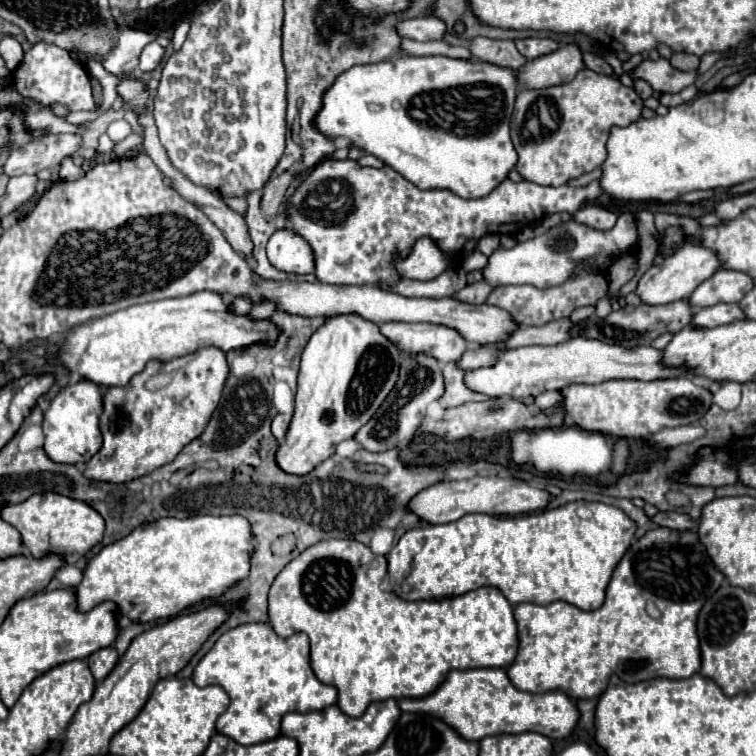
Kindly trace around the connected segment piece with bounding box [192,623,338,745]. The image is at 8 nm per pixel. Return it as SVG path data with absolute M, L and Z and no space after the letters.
M246 623L238 625L230 631L226 631L214 647L202 657L202 661L196 665L192 675L194 685L208 687L208 685L220 685L230 695L228 709L218 717L216 731L234 739L240 745L254 745L262 741L270 741L280 735L280 721L286 713L298 711L322 711L336 703L336 687L324 685L316 679L314 671L310 669L310 645L306 633L294 633L288 639L278 637L268 623Z

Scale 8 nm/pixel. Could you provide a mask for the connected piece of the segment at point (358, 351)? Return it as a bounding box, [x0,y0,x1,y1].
[276,313,400,475]

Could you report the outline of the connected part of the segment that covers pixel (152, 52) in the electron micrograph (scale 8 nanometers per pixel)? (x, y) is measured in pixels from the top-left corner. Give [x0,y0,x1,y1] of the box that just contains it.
[138,41,164,73]

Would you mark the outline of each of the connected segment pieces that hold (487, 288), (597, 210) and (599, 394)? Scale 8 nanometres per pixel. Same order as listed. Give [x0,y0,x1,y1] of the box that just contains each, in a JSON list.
[[458,281,494,305],[576,205,616,229],[560,377,712,439]]

